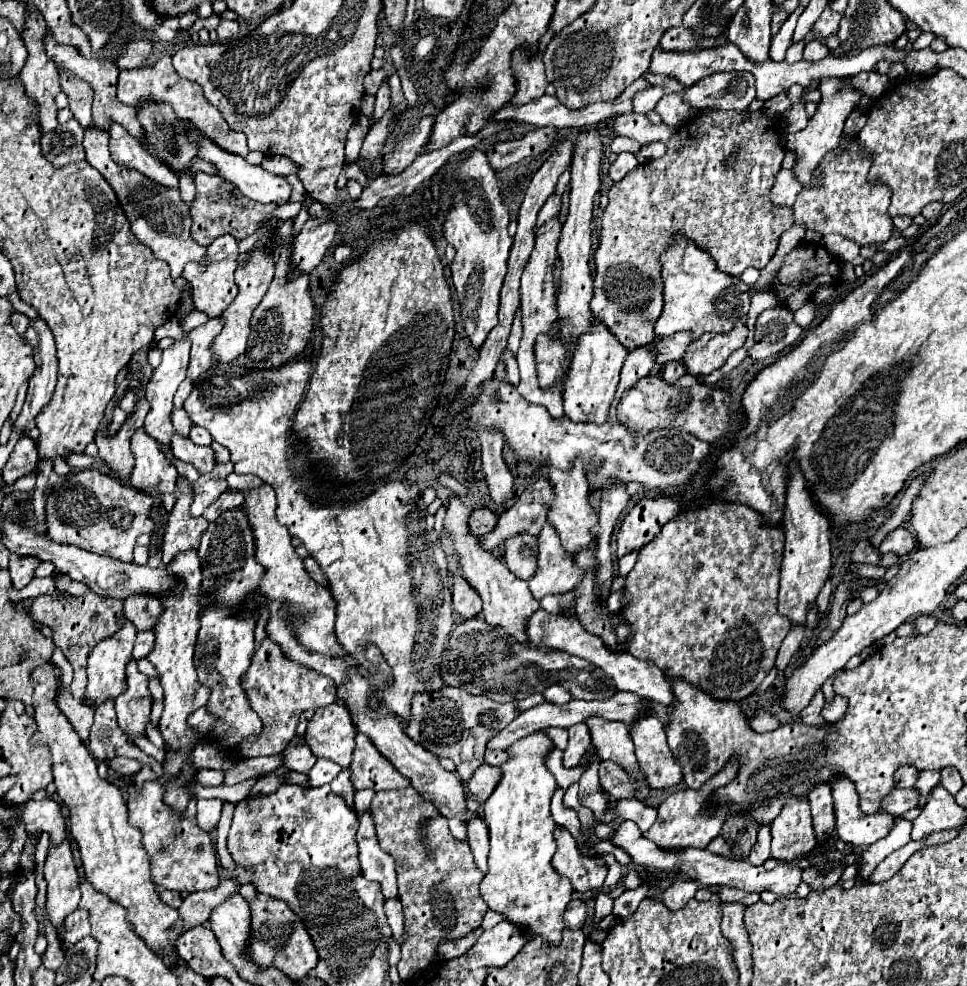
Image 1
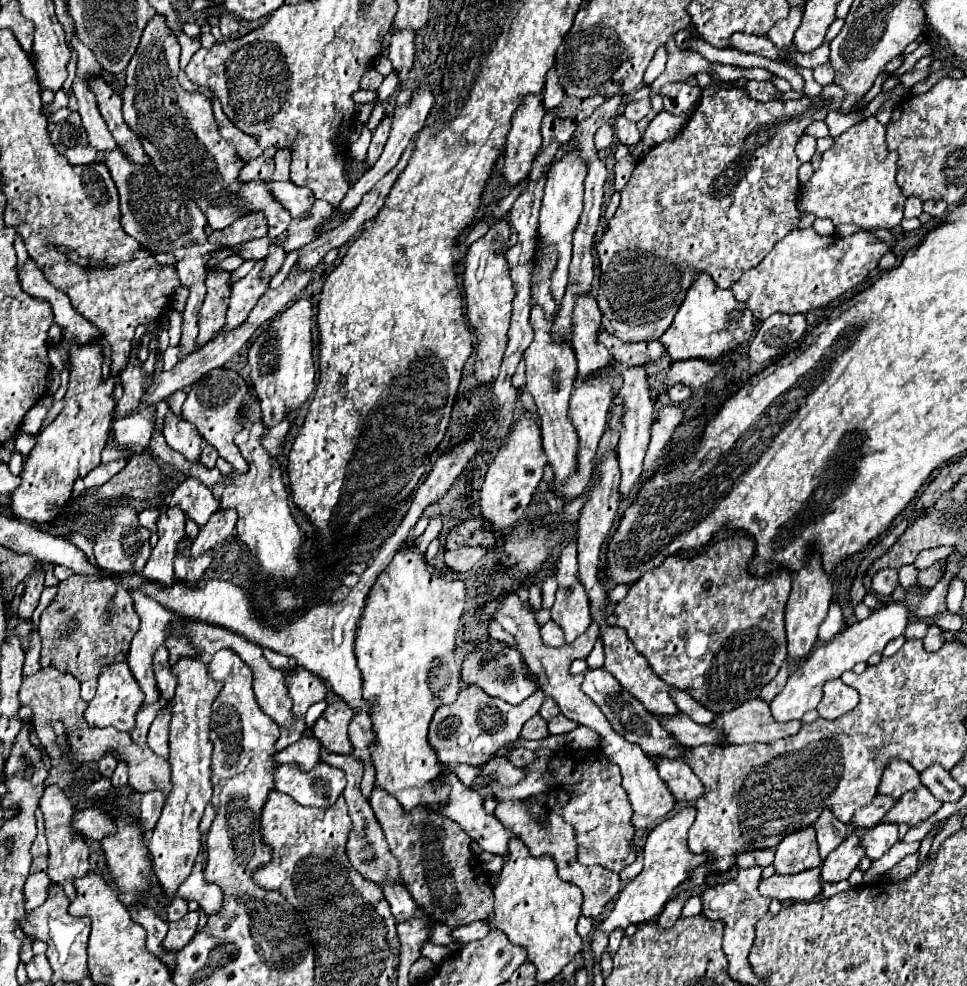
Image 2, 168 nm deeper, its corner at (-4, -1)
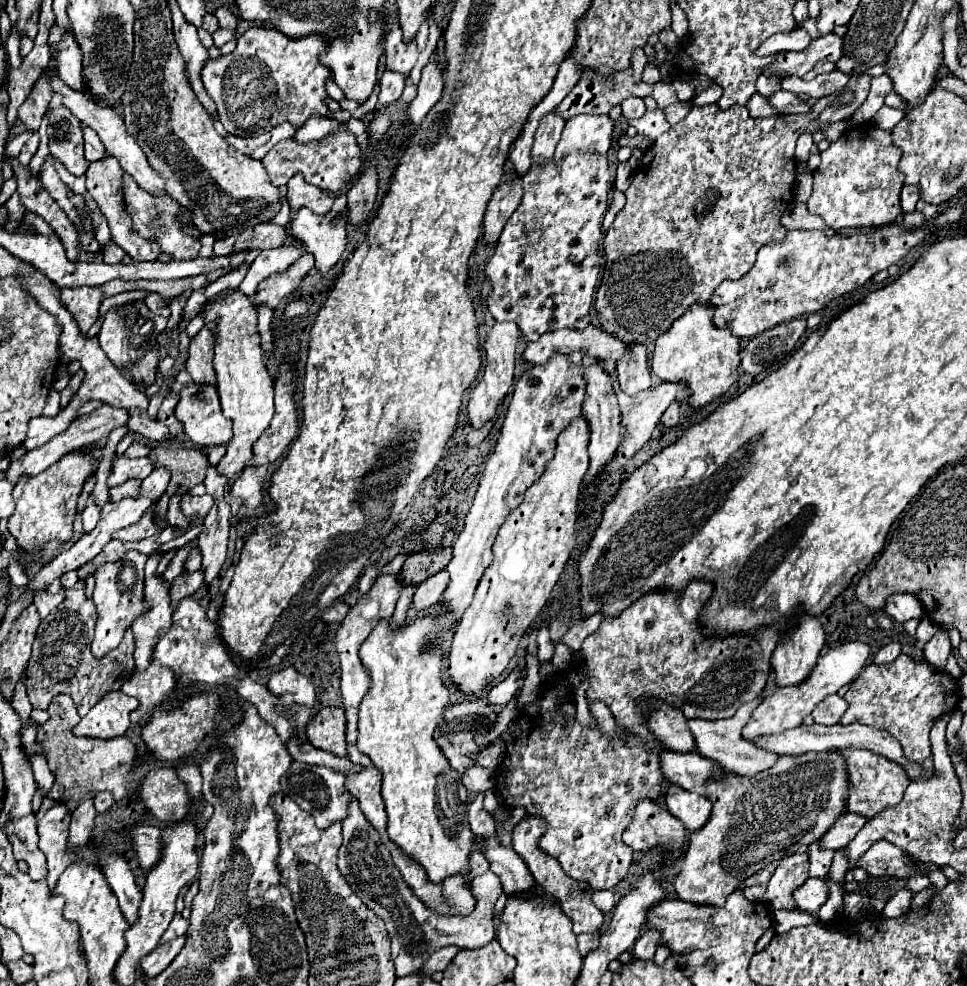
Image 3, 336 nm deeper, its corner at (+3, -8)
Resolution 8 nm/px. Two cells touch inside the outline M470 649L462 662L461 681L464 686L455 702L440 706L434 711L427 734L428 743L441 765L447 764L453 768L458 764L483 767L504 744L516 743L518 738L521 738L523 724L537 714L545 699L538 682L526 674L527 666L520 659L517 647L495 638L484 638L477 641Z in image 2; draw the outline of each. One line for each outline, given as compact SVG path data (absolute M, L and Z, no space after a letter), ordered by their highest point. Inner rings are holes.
M484 638L477 641L470 649L462 662L461 681L464 686L476 686L489 696L500 697L512 705L521 704L533 692L539 691L538 682L526 674L527 666L520 659L517 647L495 638Z
M463 686L455 702L434 711L429 722L428 743L441 765L447 764L453 768L458 764L483 767L504 744L516 743L521 738L523 724L537 714L544 699L542 689L539 689L521 704L512 705L500 697L489 696L476 686Z

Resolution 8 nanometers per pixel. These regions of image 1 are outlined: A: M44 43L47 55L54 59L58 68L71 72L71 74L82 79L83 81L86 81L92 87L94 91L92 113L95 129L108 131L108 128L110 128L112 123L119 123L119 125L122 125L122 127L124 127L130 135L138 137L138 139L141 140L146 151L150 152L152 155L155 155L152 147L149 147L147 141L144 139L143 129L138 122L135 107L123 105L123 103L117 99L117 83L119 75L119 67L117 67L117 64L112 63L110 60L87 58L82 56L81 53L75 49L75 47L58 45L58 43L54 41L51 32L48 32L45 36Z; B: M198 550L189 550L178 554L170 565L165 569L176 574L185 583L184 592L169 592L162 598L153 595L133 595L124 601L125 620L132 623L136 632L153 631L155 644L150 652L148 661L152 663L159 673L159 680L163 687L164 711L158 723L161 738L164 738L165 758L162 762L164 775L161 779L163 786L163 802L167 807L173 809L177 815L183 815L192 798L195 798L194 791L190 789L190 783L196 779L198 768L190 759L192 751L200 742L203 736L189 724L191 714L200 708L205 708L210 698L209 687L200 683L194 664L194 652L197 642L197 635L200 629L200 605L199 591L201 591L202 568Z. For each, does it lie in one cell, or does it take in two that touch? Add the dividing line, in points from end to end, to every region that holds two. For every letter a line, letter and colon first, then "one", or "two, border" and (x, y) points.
A: one
B: two, border (161, 598), (163, 610), (153, 630)

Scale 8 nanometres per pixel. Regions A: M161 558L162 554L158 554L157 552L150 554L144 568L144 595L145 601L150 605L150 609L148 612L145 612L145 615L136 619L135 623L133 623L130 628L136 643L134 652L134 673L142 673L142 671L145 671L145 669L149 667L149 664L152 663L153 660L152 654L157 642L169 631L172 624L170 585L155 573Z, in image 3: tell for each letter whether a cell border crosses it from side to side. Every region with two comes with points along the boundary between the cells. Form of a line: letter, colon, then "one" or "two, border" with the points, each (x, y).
A: one

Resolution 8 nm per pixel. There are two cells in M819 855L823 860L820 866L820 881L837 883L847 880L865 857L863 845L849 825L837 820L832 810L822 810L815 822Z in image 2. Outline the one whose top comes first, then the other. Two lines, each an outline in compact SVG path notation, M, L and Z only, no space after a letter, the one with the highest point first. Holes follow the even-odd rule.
M829 808L822 810L815 822L814 829L817 835L819 855L822 860L825 860L825 857L828 857L832 850L839 848L844 837L848 837L851 832L850 826L837 820Z
M850 832L848 837L844 837L839 848L832 850L828 857L825 857L825 860L821 862L820 881L837 883L847 880L864 857L865 851L859 837Z

